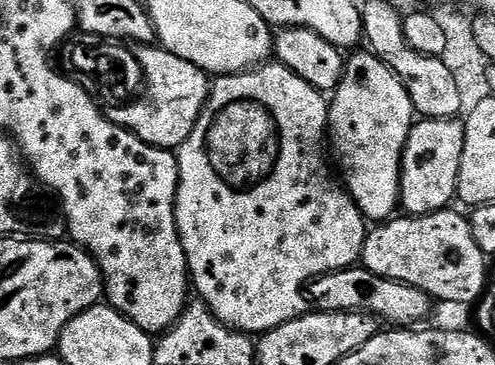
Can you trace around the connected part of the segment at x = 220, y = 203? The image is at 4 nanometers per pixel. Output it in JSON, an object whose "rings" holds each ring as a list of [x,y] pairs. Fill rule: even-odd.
{"rings":[[[267,61],[267,62],[265,62],[265,63],[263,63],[263,64],[261,64],[261,65],[259,65],[259,66],[257,66],[257,67],[255,67],[255,68],[253,68],[253,69],[251,69],[251,70],[248,70],[248,71],[239,71],[239,72],[238,72],[238,74],[236,74],[236,75],[219,75],[219,76],[217,76],[217,78],[215,78],[215,79],[214,79],[214,80],[213,80],[213,83],[212,83],[212,86],[211,86],[211,88],[210,88],[210,95],[209,95],[209,96],[208,96],[208,98],[206,98],[206,104],[205,104],[205,105],[204,105],[204,109],[203,109],[203,110],[202,110],[202,112],[201,112],[201,113],[200,113],[200,117],[199,117],[199,118],[198,118],[198,120],[197,120],[197,121],[196,121],[196,125],[195,125],[195,126],[194,126],[194,128],[193,128],[193,129],[192,129],[192,133],[191,133],[191,134],[190,134],[190,136],[189,136],[189,137],[188,137],[188,141],[184,141],[184,142],[183,142],[183,143],[182,143],[182,145],[181,145],[181,147],[179,147],[179,148],[177,148],[177,151],[176,151],[176,154],[177,154],[177,157],[178,157],[178,196],[177,196],[177,197],[176,197],[176,201],[175,201],[175,202],[174,202],[174,216],[175,216],[175,217],[176,217],[176,221],[177,221],[177,222],[178,222],[178,236],[179,236],[179,237],[180,237],[180,241],[181,241],[181,242],[182,242],[182,244],[183,244],[183,245],[184,245],[184,253],[185,253],[185,254],[186,254],[186,263],[187,263],[187,264],[188,264],[188,266],[190,266],[190,278],[191,278],[191,280],[192,280],[192,287],[193,287],[193,290],[194,290],[194,291],[195,291],[195,292],[196,292],[196,295],[197,295],[197,298],[198,298],[198,299],[199,299],[199,300],[201,300],[201,302],[203,302],[203,303],[205,303],[205,305],[206,305],[206,308],[208,308],[208,310],[209,310],[209,311],[210,311],[210,312],[212,312],[212,313],[213,313],[213,315],[214,315],[214,316],[216,316],[216,318],[217,318],[217,319],[219,319],[219,320],[220,320],[220,321],[221,321],[221,323],[222,323],[222,324],[223,324],[223,325],[224,325],[224,326],[225,326],[225,327],[231,327],[231,329],[233,329],[233,330],[234,330],[234,331],[245,331],[245,332],[246,332],[246,334],[247,334],[247,335],[249,335],[249,336],[251,336],[251,337],[258,337],[258,336],[261,336],[261,335],[262,335],[262,334],[263,334],[263,333],[265,333],[265,332],[267,332],[267,331],[271,331],[271,330],[272,330],[272,329],[276,329],[276,328],[277,328],[277,327],[279,327],[279,326],[280,326],[280,325],[284,325],[284,324],[285,324],[285,323],[287,323],[287,322],[288,322],[288,321],[292,321],[292,320],[293,320],[293,319],[295,319],[295,318],[296,318],[296,317],[300,317],[300,316],[301,316],[301,315],[304,315],[304,314],[307,314],[307,311],[308,311],[308,295],[307,295],[307,292],[306,292],[306,290],[307,290],[307,287],[308,287],[308,285],[309,285],[309,283],[310,283],[310,282],[311,282],[311,281],[313,281],[313,280],[314,280],[314,279],[318,279],[318,278],[320,278],[320,277],[321,277],[321,276],[322,276],[322,275],[327,275],[327,274],[328,274],[328,273],[332,273],[332,272],[333,272],[333,271],[342,271],[342,270],[344,270],[344,269],[345,269],[345,268],[346,268],[346,267],[353,267],[353,266],[355,266],[355,264],[357,264],[357,263],[358,263],[358,262],[359,262],[359,260],[361,260],[361,257],[362,257],[362,250],[363,250],[363,249],[364,249],[364,241],[365,241],[365,240],[366,240],[366,237],[367,237],[367,234],[368,234],[368,223],[367,223],[367,220],[365,220],[365,219],[363,219],[363,217],[362,217],[362,214],[361,214],[361,213],[360,213],[360,209],[359,209],[359,208],[358,208],[358,207],[357,207],[357,205],[355,205],[355,204],[354,204],[354,199],[353,199],[353,198],[352,198],[352,196],[350,196],[350,195],[349,195],[349,193],[348,193],[348,192],[346,192],[346,188],[345,188],[345,186],[343,186],[343,184],[342,184],[342,183],[341,183],[341,182],[339,182],[339,180],[338,180],[338,179],[337,179],[337,178],[336,178],[336,175],[335,175],[335,172],[334,172],[334,171],[333,171],[333,170],[332,170],[332,167],[331,167],[331,171],[332,171],[332,172],[330,172],[330,167],[329,167],[329,165],[328,165],[328,164],[326,164],[326,155],[327,155],[327,159],[328,159],[328,99],[327,99],[327,96],[326,96],[326,95],[325,95],[325,94],[323,94],[323,92],[320,92],[320,91],[318,91],[318,90],[316,90],[316,89],[315,89],[315,88],[314,88],[314,87],[313,87],[313,86],[312,86],[312,85],[308,85],[308,81],[304,81],[304,77],[296,77],[296,73],[292,73],[292,72],[291,72],[291,71],[290,71],[290,70],[289,70],[289,69],[287,69],[287,67],[285,67],[285,65],[283,65],[283,63],[280,63],[280,62],[277,62],[277,61]]]}

